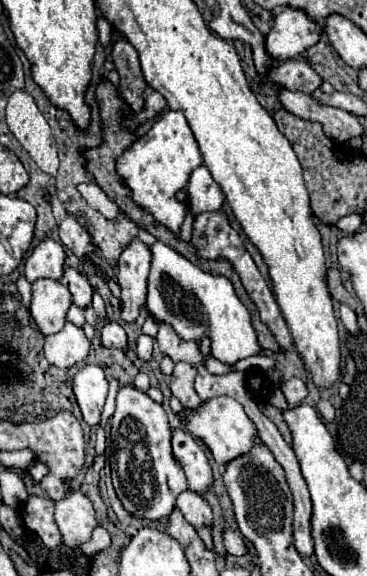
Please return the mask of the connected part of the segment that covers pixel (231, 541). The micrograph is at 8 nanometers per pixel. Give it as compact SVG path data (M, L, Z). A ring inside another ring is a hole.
M225 529L223 543L225 543L227 553L231 553L231 555L245 555L247 553L247 547L245 547L243 537L239 533L233 533L231 529Z

